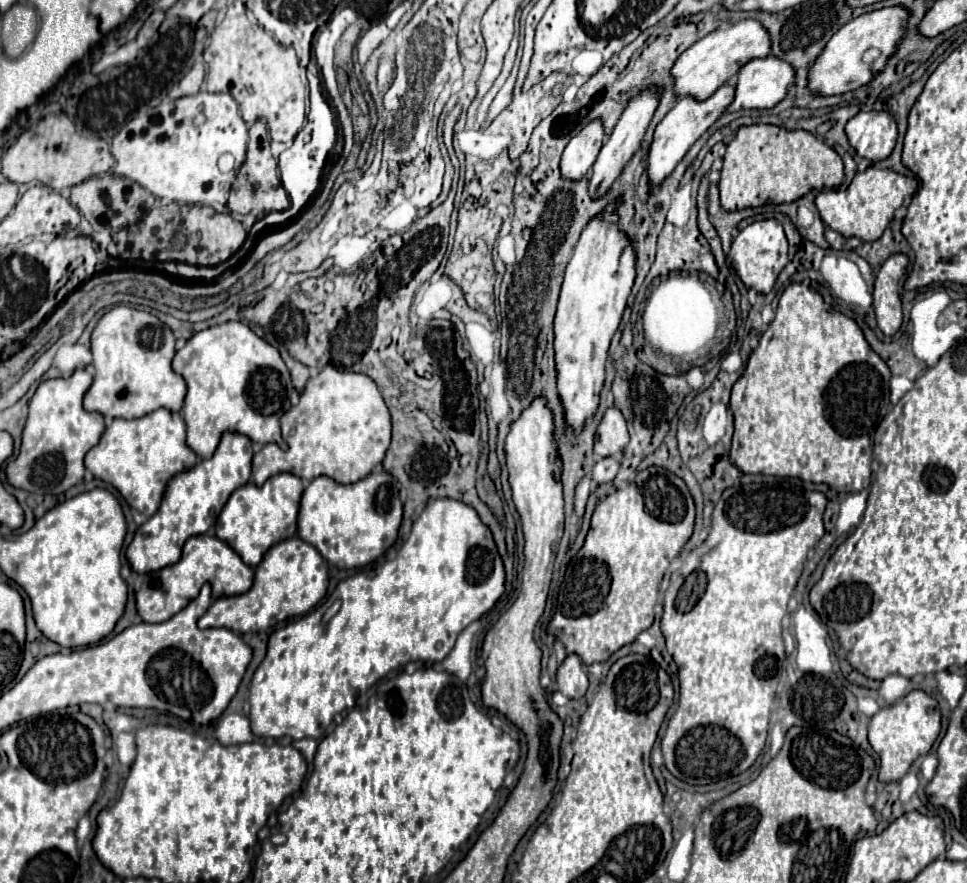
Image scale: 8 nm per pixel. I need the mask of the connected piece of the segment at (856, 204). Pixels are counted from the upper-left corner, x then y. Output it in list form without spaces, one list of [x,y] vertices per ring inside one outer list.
[[[870,166],[864,172],[858,172],[852,180],[852,184],[846,190],[828,190],[820,192],[816,196],[816,208],[820,212],[820,218],[824,224],[838,234],[850,238],[856,236],[864,242],[878,240],[890,220],[894,218],[894,212],[902,206],[906,196],[912,196],[918,190],[918,180],[898,174],[894,170],[874,168]]]

